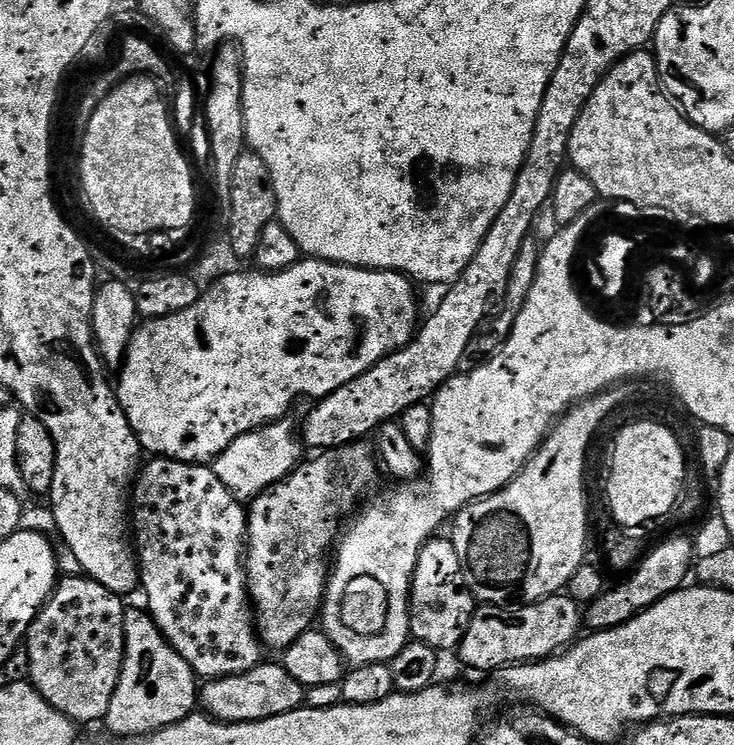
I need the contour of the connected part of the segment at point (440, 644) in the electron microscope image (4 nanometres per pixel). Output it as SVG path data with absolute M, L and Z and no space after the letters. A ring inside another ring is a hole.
M440 539L427 540L418 554L412 575L412 590L408 594L408 631L415 643L444 653L451 648L452 651L459 649L466 626L470 626L470 618L477 610L478 601L466 586L451 539Z

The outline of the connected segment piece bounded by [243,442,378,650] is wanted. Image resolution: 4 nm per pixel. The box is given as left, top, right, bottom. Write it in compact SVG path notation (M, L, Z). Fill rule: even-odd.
M368 442L313 456L313 460L297 464L286 479L270 486L246 508L246 592L256 615L260 643L268 650L290 647L315 620L317 623L330 575L329 553L342 531L342 521L357 511L356 499L375 482L376 468L378 472L378 460Z

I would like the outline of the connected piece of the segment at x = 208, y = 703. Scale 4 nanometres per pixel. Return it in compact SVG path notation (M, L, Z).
M261 662L257 668L226 678L209 680L199 689L198 704L211 719L221 724L241 724L274 718L301 707L306 700L306 690L284 669L283 663Z

